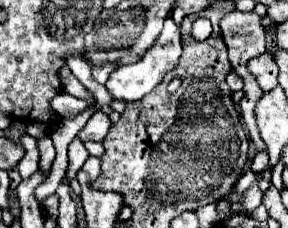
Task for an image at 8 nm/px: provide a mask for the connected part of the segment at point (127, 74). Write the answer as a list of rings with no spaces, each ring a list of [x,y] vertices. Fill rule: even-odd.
[[[166,18],[164,22],[164,28],[160,32],[160,36],[154,40],[152,48],[136,62],[136,64],[124,64],[124,66],[118,66],[108,82],[106,82],[106,88],[112,96],[112,100],[122,100],[122,102],[138,102],[140,98],[144,98],[148,92],[152,92],[164,78],[166,72],[170,72],[176,64],[178,64],[178,58],[182,56],[182,42],[180,42],[180,28],[174,24],[172,18]]]

